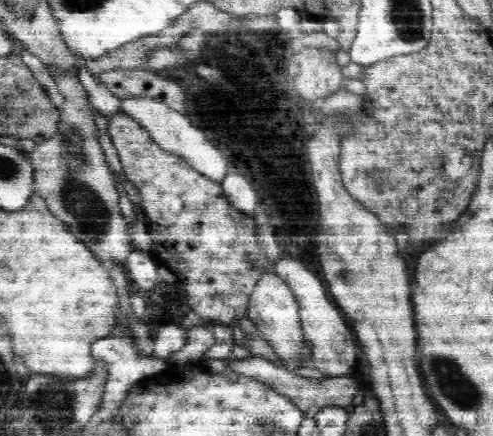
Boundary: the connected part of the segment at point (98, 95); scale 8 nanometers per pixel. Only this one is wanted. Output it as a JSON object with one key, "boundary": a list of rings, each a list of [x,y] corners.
{"boundary":[[[80,60],[78,79],[88,94],[89,102],[107,119],[121,109],[121,99],[113,95],[105,85],[97,83],[97,80],[89,74],[86,63]]]}

